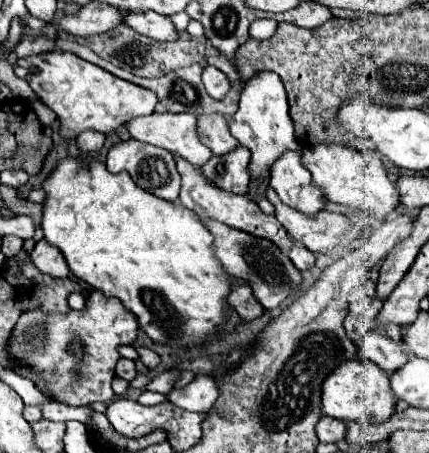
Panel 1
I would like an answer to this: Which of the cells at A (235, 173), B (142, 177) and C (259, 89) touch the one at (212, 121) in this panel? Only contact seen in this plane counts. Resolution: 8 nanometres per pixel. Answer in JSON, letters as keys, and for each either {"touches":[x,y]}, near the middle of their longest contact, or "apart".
{"A":{"touches":[225,152]},"B":"apart","C":{"touches":[230,131]}}

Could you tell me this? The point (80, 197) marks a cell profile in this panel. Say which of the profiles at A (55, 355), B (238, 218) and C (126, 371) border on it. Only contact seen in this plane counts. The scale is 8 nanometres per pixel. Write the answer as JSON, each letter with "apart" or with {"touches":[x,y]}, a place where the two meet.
{"A":{"touches":[121,303]},"B":{"touches":[190,210]},"C":"apart"}

